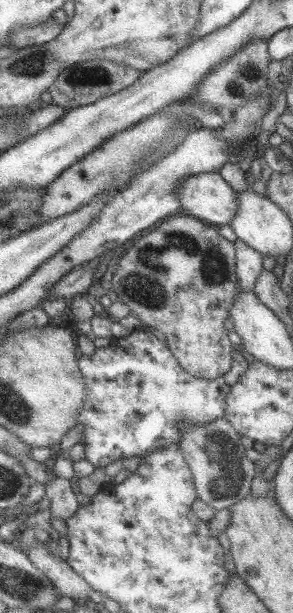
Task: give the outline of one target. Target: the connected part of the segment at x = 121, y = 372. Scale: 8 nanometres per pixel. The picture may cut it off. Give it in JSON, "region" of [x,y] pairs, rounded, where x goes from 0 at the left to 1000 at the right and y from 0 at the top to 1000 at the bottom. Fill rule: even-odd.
{"region":[[[471,533],[437,548],[386,551],[379,560],[334,568],[314,579],[273,581],[273,597],[304,631],[294,657],[266,687],[287,692],[273,719],[294,726],[290,742],[328,762],[362,762],[403,749],[488,746],[536,731],[604,724],[618,716],[611,690],[696,693],[768,675],[771,643],[812,622],[816,612],[840,605],[843,591],[819,574],[795,571],[785,602],[737,618],[689,618],[648,612],[604,591],[580,566],[536,553],[498,533]]]}

